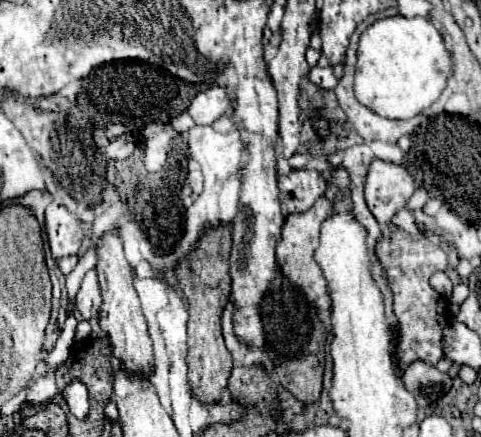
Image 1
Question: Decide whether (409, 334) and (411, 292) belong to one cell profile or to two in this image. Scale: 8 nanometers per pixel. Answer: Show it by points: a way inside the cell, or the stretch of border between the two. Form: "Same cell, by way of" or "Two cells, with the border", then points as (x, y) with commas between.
Same cell, by way of (413, 313)

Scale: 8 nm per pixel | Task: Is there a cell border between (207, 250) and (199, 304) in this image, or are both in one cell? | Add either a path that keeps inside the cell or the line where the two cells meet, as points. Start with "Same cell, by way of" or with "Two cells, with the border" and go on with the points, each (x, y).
Same cell, by way of (201, 282)

